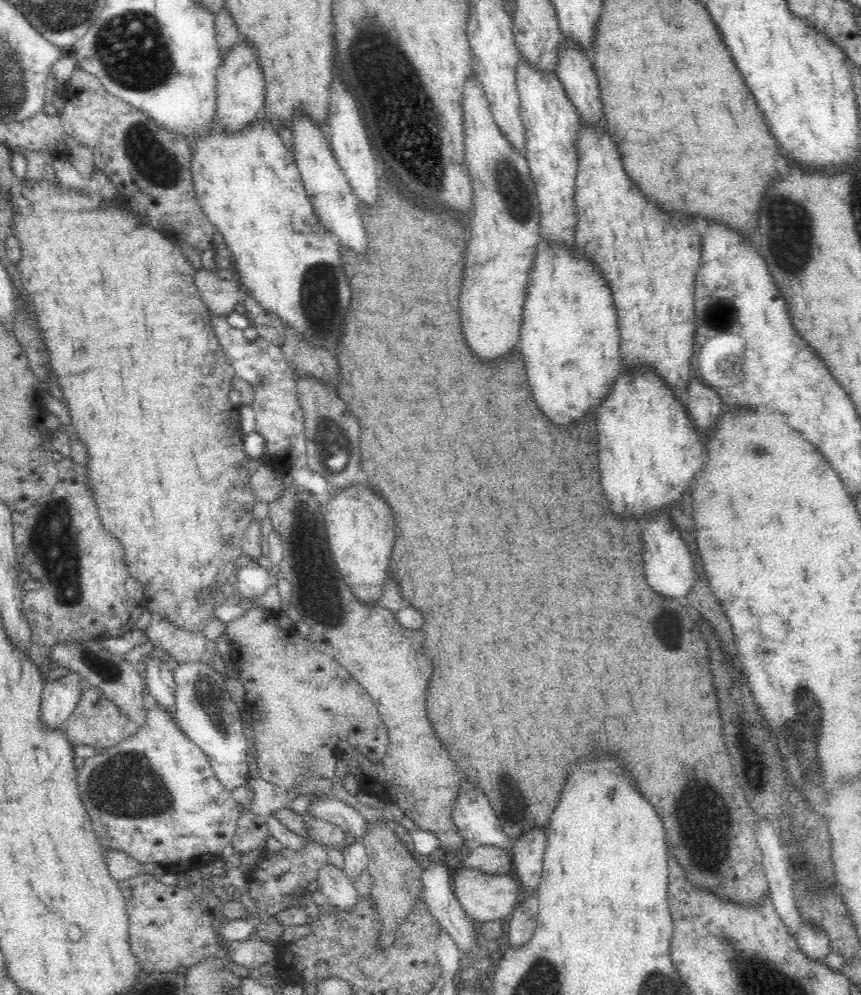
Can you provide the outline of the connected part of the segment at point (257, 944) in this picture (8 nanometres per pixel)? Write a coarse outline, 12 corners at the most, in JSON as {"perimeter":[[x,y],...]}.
{"perimeter":[[252,937],[231,941],[234,964],[257,975],[273,965],[274,944]]}

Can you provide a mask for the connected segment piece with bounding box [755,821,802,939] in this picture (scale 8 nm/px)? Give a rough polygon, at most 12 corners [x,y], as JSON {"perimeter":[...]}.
{"perimeter":[[756,823],[768,896],[795,939],[802,920],[781,827]]}

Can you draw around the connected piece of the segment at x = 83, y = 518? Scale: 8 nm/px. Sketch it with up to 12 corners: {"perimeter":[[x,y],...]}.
{"perimeter":[[86,467],[11,511],[40,667],[60,642],[134,631],[144,589]]}

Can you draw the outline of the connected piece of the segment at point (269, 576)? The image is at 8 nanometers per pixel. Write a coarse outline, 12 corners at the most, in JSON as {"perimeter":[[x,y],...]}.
{"perimeter":[[254,561],[236,571],[236,592],[256,602],[274,582],[274,571]]}

